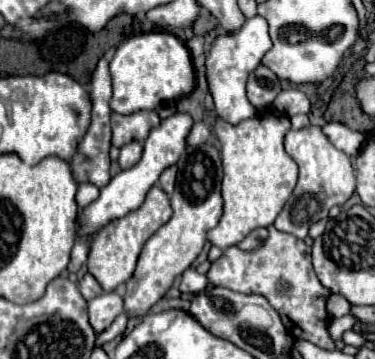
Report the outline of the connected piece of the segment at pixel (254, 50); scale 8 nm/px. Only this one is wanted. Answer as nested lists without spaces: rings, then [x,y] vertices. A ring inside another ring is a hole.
[[[253,17],[247,19],[245,25],[237,31],[237,33],[227,33],[227,35],[219,35],[207,55],[207,81],[209,81],[209,89],[215,101],[215,111],[221,119],[229,121],[229,123],[241,123],[253,115],[257,115],[257,109],[247,101],[245,95],[245,83],[249,73],[253,73],[259,65],[263,55],[273,47],[271,39],[269,39],[269,29],[263,17]]]

